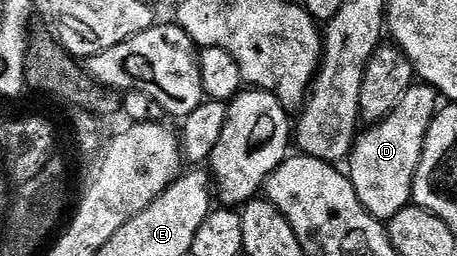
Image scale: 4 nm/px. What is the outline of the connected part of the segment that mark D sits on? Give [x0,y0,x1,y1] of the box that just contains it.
[347,83,438,219]

